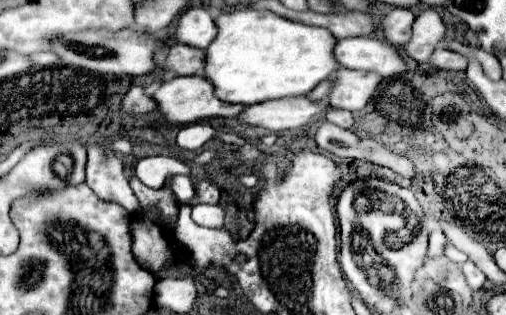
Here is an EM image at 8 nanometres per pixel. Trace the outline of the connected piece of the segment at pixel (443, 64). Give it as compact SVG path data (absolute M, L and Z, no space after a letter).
M435 50L433 56L429 58L429 64L433 68L441 68L441 70L459 70L459 72L465 72L467 70L467 58L457 54L457 52L451 52L451 50Z

